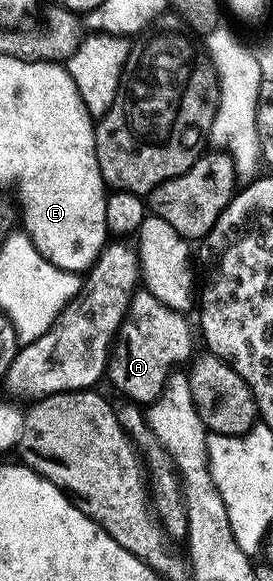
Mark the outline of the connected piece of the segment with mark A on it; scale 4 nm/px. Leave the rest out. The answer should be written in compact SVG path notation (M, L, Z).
M145 287L135 288L127 307L126 315L122 320L116 334L116 340L109 347L109 357L106 359L105 376L120 392L134 401L149 403L162 394L162 388L166 385L166 379L170 376L177 361L189 362L190 353L190 329L186 326L187 319L177 312L169 309L164 303L158 301L155 295L149 293Z

